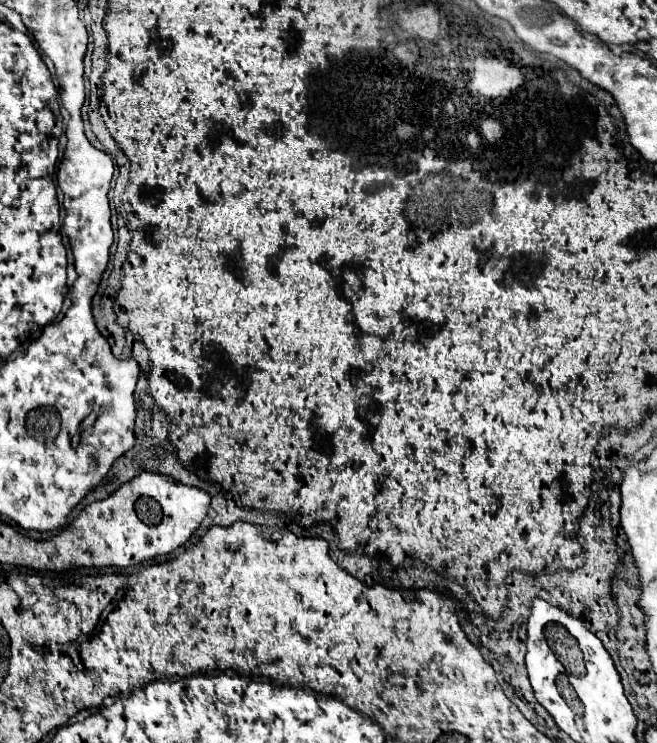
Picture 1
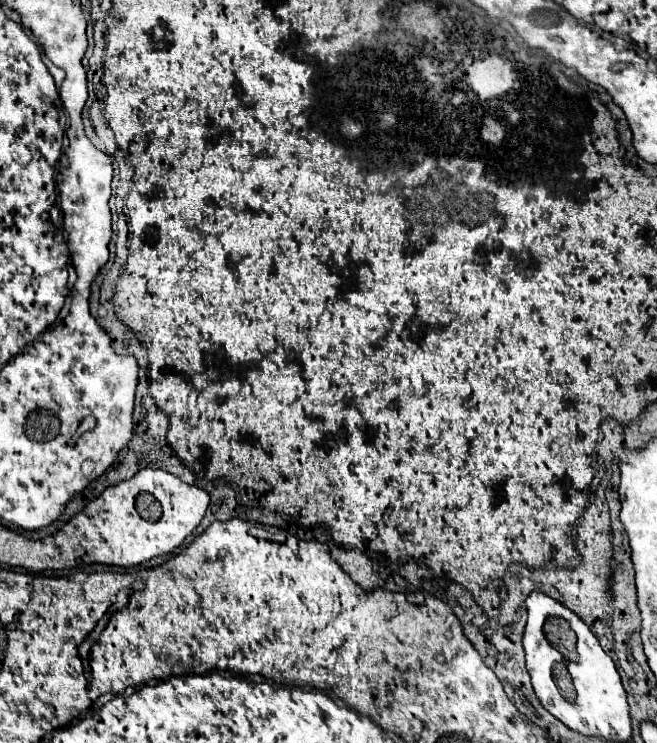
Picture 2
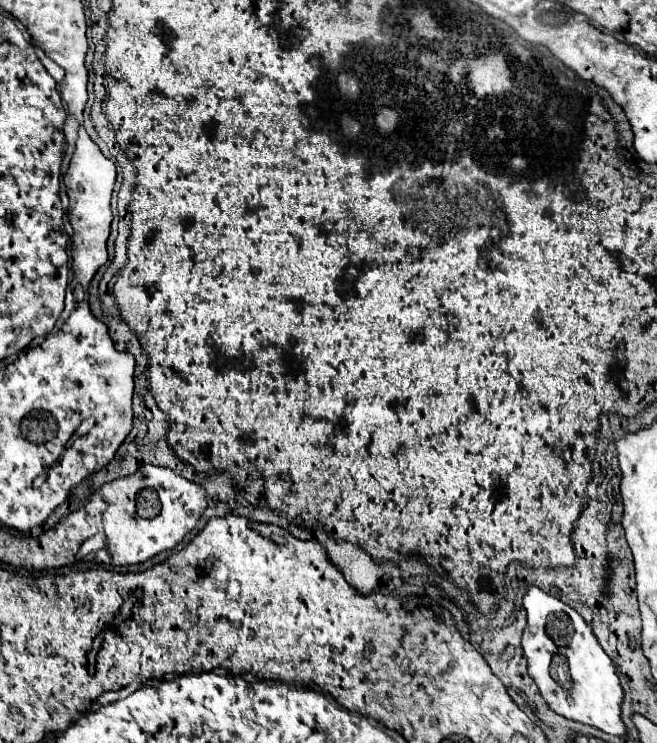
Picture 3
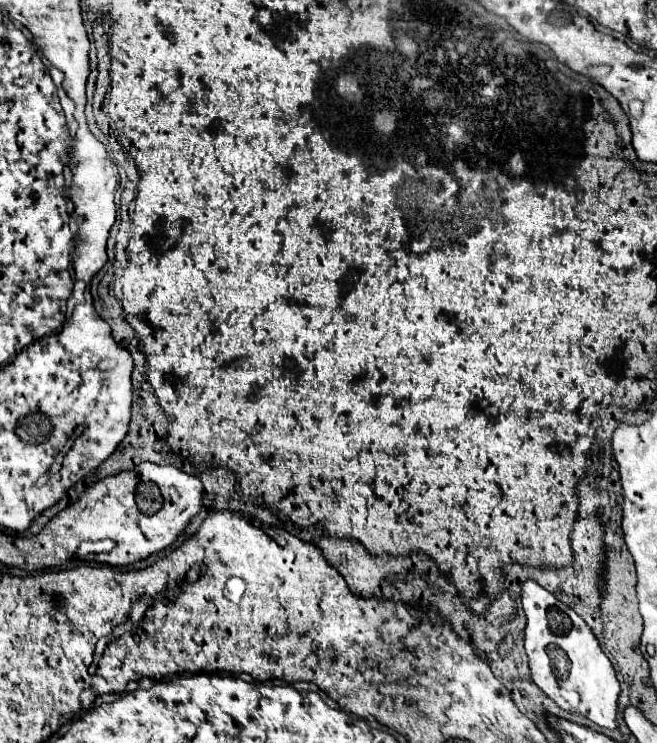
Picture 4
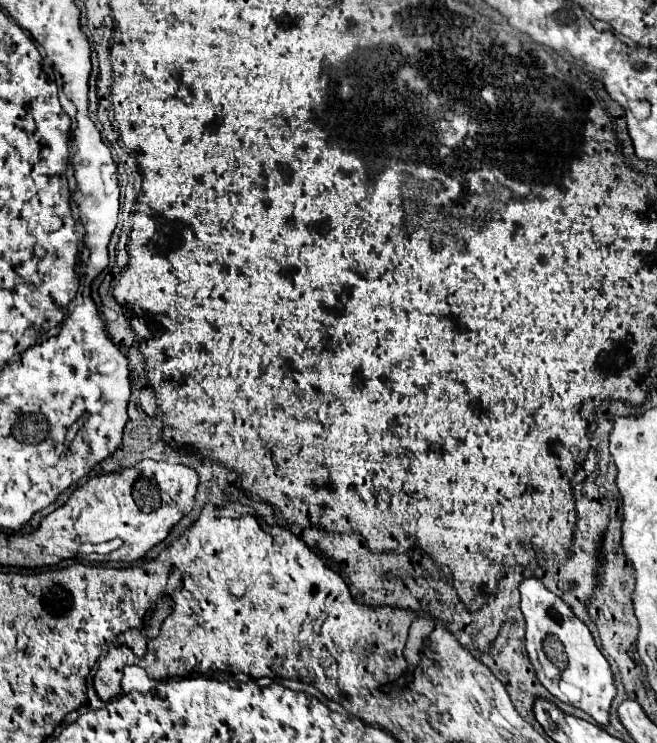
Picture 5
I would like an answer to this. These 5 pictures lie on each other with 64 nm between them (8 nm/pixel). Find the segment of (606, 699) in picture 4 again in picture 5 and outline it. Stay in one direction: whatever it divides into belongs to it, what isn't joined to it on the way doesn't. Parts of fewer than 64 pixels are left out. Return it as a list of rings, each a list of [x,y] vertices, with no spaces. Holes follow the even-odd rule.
[[[530,576],[520,582],[520,594],[522,594],[522,614],[526,618],[526,652],[534,664],[536,676],[542,680],[546,690],[554,694],[560,702],[568,702],[586,714],[590,714],[598,724],[608,724],[608,710],[616,696],[612,670],[608,666],[608,660],[598,650],[592,632],[588,626],[574,616],[574,612],[560,600],[556,594],[552,594],[540,578]],[[546,634],[556,634],[560,642],[566,648],[568,654],[568,666],[564,670],[556,668],[542,650],[542,640]]]

